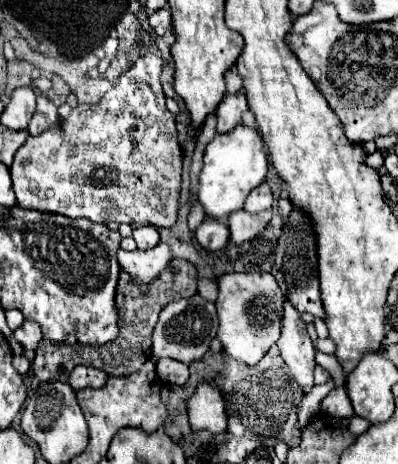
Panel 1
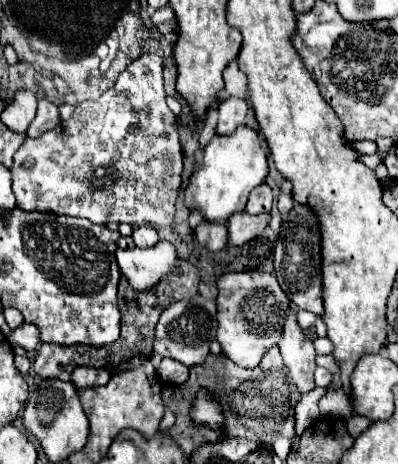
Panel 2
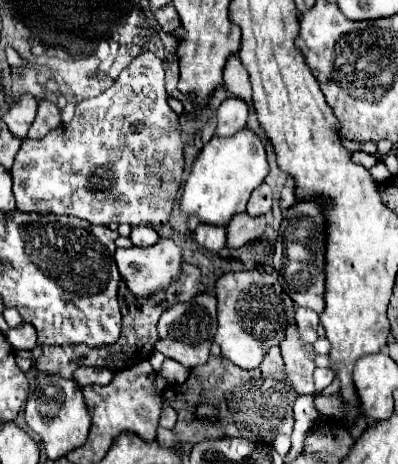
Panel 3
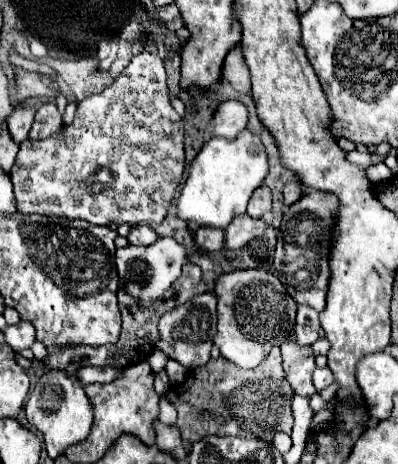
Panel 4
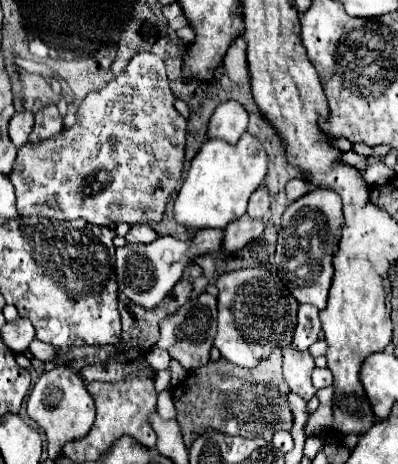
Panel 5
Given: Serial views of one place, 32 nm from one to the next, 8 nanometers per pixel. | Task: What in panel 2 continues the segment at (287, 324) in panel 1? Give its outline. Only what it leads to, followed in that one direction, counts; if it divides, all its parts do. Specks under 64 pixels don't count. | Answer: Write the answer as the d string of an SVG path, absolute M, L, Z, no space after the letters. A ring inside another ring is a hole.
M292 304L288 306L288 314L286 314L286 322L284 322L284 330L282 330L278 348L280 348L280 354L284 358L284 364L290 372L290 378L294 380L296 388L302 394L310 392L316 386L314 384L316 352L314 352L312 340L300 328L300 324L296 320L296 308Z

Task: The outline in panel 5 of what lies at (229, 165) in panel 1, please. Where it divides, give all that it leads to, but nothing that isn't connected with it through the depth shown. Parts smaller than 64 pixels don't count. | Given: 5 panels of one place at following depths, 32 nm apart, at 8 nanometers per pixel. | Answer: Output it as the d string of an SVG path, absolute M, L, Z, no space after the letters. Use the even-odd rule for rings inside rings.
M244 132L236 144L226 140L208 140L192 160L188 176L174 200L174 218L190 230L224 230L232 220L246 214L248 196L262 184L266 172L266 150L256 136Z

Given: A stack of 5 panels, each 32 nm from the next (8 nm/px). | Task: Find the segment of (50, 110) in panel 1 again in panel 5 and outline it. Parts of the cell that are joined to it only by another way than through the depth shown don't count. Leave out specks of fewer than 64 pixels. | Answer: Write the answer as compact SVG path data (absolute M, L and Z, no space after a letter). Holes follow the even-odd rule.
M46 104L36 112L36 122L34 122L30 140L32 142L48 140L48 138L56 136L62 128L64 128L64 124L62 124L62 116L60 116L58 108L54 104Z

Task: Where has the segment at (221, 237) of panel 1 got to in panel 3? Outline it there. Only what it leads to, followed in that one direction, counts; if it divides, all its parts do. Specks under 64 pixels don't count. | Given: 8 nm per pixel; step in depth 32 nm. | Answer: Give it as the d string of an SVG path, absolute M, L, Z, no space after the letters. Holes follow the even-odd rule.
M198 224L198 228L194 230L194 236L196 236L196 242L210 252L220 252L226 246L226 228L222 226Z

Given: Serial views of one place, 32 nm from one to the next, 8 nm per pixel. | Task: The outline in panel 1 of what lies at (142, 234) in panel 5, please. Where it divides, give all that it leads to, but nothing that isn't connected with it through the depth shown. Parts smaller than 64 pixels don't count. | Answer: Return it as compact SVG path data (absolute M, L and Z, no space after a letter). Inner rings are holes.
M138 226L134 228L134 240L140 250L148 250L160 242L160 234L154 226Z

